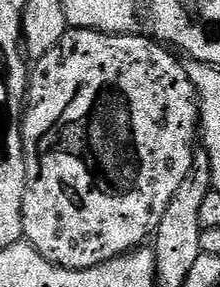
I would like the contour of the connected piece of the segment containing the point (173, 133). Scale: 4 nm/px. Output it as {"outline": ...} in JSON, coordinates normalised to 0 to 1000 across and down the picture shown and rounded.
{"outline":[[[318,101],[291,136],[209,199],[168,202],[127,268],[118,362],[100,401],[100,495],[118,530],[118,676],[100,725],[100,819],[218,916],[277,937],[432,937],[541,889],[568,889],[659,857],[727,791],[782,679],[818,666],[818,638],[855,610],[882,564],[891,481],[909,463],[909,369],[900,317],[855,275],[841,223],[768,167],[677,125],[468,115],[436,101]]]}

